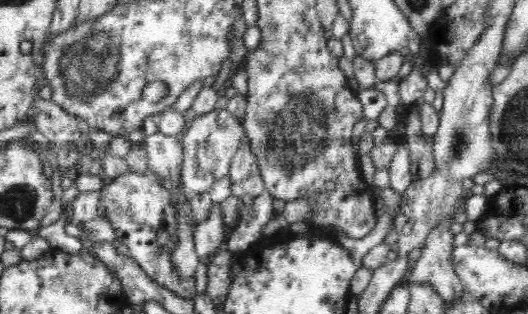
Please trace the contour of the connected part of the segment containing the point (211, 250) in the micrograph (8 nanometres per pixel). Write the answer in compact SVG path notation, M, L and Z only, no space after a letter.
M215 203L210 216L196 224L193 232L196 254L204 259L210 254L216 254L226 238L226 226L222 220L220 204Z

